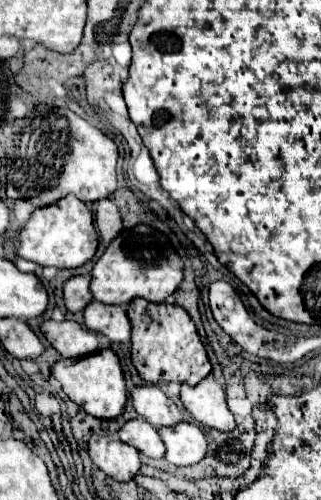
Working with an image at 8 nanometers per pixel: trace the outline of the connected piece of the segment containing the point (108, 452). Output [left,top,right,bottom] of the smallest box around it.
[88,435,140,481]

